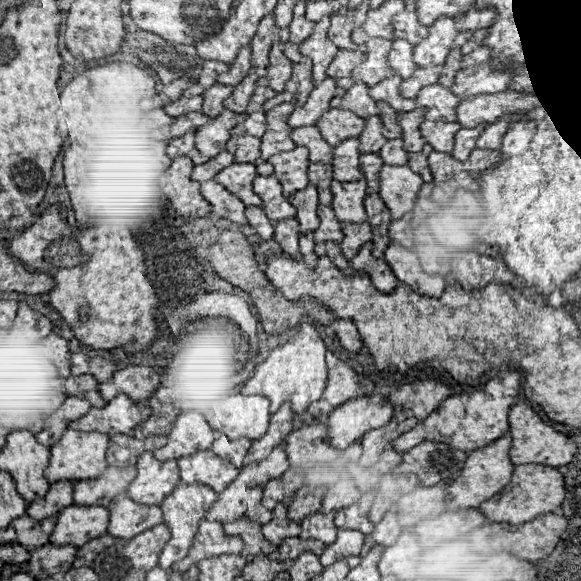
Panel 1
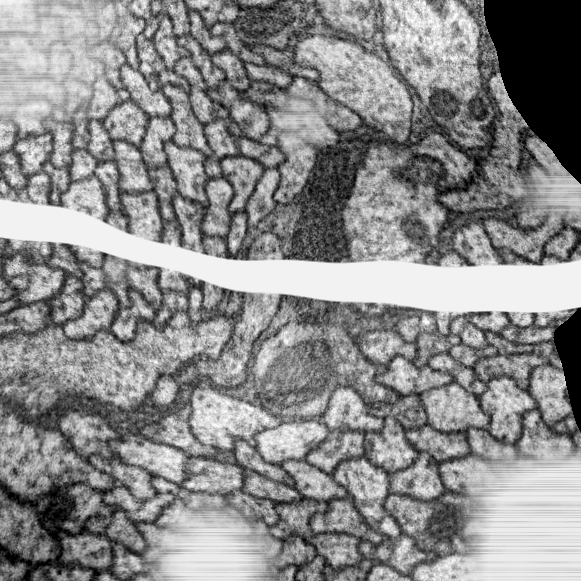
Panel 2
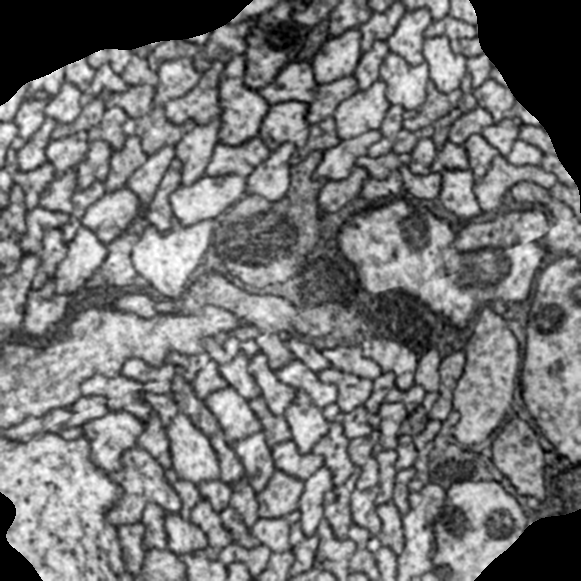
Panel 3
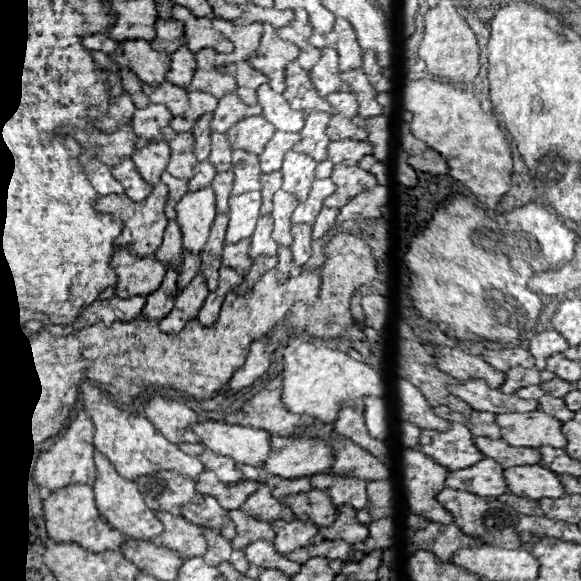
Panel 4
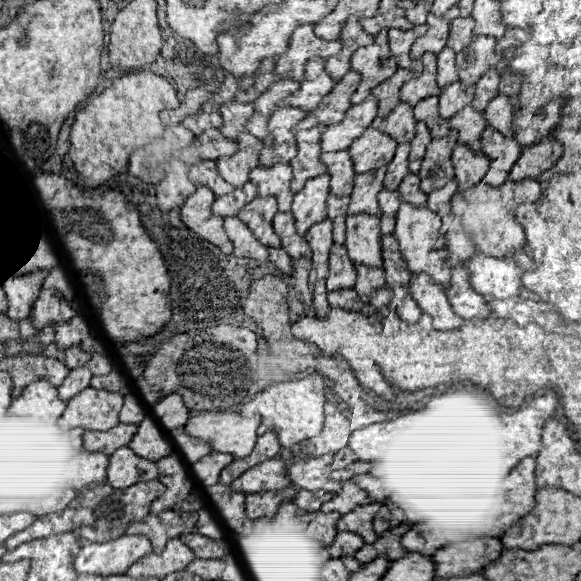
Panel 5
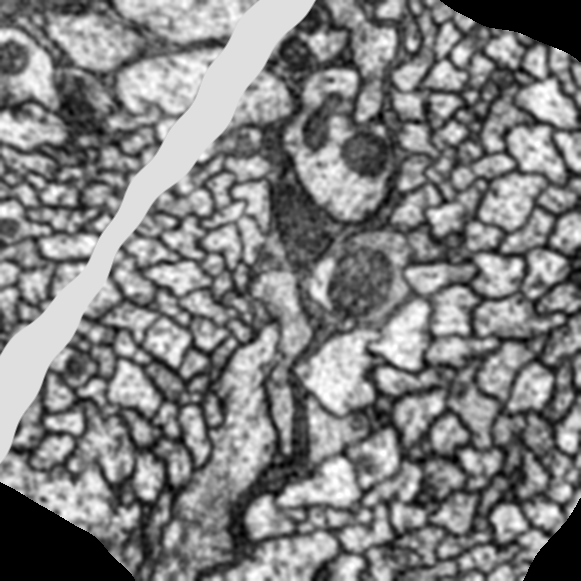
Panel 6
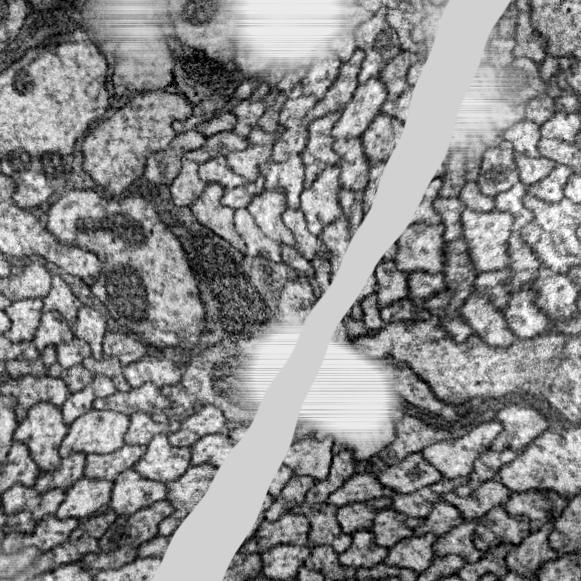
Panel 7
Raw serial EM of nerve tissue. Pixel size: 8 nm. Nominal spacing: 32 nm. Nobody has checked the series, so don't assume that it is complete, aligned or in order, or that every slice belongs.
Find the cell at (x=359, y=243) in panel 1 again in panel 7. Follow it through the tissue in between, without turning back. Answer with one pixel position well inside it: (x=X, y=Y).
(x=424, y=286)

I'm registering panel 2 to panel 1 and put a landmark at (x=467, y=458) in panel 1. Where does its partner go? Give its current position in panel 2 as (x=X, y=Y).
(x=36, y=507)

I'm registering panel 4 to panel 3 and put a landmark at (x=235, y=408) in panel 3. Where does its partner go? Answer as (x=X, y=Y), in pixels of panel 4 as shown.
(x=248, y=217)

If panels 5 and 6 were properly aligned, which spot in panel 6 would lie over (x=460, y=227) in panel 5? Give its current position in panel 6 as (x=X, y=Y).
(x=129, y=420)

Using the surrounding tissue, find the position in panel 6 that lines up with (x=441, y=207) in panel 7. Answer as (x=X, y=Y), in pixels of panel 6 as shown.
(x=126, y=339)

